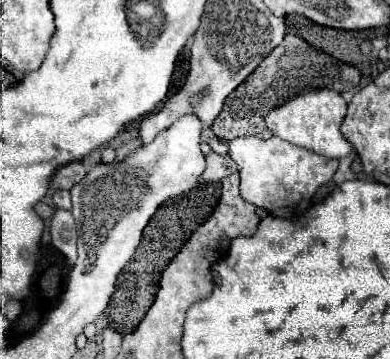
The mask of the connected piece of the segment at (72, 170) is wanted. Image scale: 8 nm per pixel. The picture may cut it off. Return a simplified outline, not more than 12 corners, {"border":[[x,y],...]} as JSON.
{"border":[[83,163],[65,165],[53,189],[71,189],[85,177]]}

